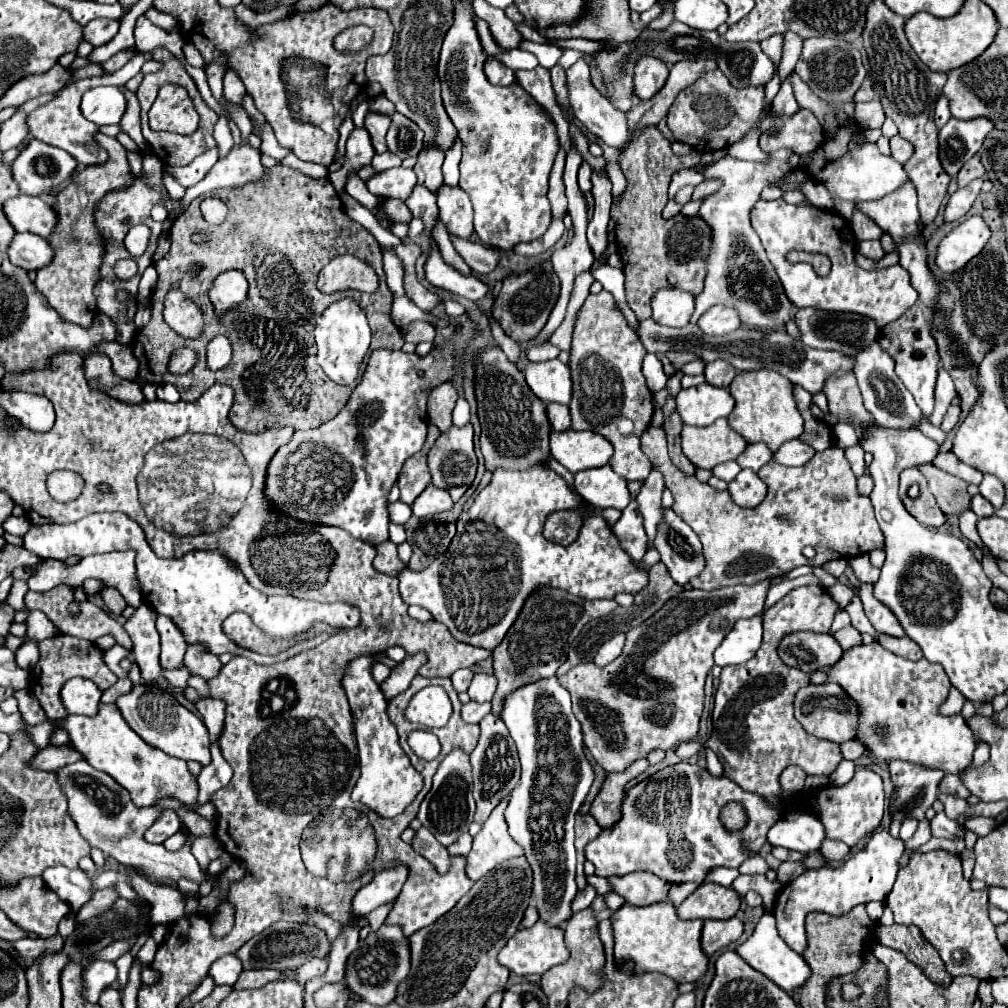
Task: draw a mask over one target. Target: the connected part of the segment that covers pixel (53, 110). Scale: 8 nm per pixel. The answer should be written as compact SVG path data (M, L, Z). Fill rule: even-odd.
M139 51L139 53L135 53L135 57L133 57L123 69L115 71L115 73L109 75L109 77L79 79L79 81L67 85L65 89L57 91L55 97L53 97L49 103L37 107L33 113L27 115L29 135L35 137L35 139L39 139L39 141L45 141L45 143L49 143L49 145L53 145L53 147L65 149L65 151L71 153L71 155L77 159L77 163L81 163L81 165L99 165L99 163L107 161L107 151L101 149L101 147L93 141L93 135L99 131L99 127L97 127L95 123L87 121L87 119L81 115L81 109L79 109L81 95L83 95L83 91L87 91L87 89L91 89L91 87L97 87L97 85L125 85L131 77L135 77L135 75L139 73L141 65L143 65L145 61L151 61L151 59L153 59L151 53L141 53L141 51Z

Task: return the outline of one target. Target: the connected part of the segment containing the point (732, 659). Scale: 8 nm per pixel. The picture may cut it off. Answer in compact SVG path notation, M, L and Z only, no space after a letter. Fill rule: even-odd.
M761 615L753 619L739 619L723 643L715 649L715 663L719 667L749 661L761 645Z

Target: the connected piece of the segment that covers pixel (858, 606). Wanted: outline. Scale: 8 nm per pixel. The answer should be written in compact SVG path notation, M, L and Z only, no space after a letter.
M859 597L852 598L851 605L847 605L845 611L849 614L851 619L851 625L855 627L861 634L868 633L873 636L874 641L877 641L876 631L867 619L863 605Z

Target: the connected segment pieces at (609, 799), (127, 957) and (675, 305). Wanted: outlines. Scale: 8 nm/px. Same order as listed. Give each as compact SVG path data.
M639 759L639 761L635 761L635 765L627 767L625 771L605 773L603 787L597 793L595 801L591 803L591 815L595 817L595 821L601 827L613 825L617 819L620 819L621 799L626 791L625 787L633 777L637 777L641 771L645 771L647 765L649 765L647 759Z
M130 952L125 953L125 955L121 956L117 961L115 961L115 965L118 970L117 979L120 982L120 991L122 991L128 981L129 972L132 967L133 957Z
M665 287L659 289L651 297L651 309L653 309L653 319L659 325L667 327L683 327L689 323L689 317L695 307L695 297L687 291L681 291L677 287Z

